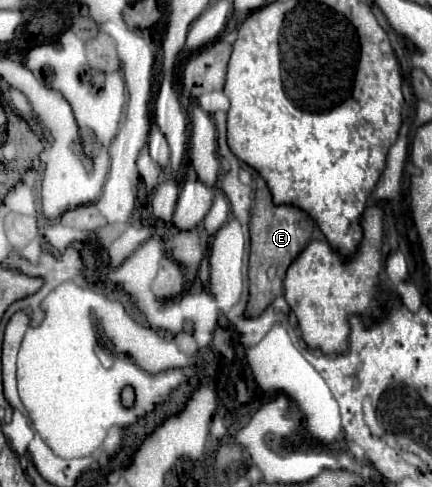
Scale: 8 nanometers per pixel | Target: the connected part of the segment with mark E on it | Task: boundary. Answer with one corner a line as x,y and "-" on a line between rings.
257,177
255,191
255,207
251,213
251,253
249,253
249,301
245,309
245,317
259,317
275,297
283,293
283,279
293,263
293,259
305,249
311,239
311,231
315,221
301,209
291,205
273,205
267,183

